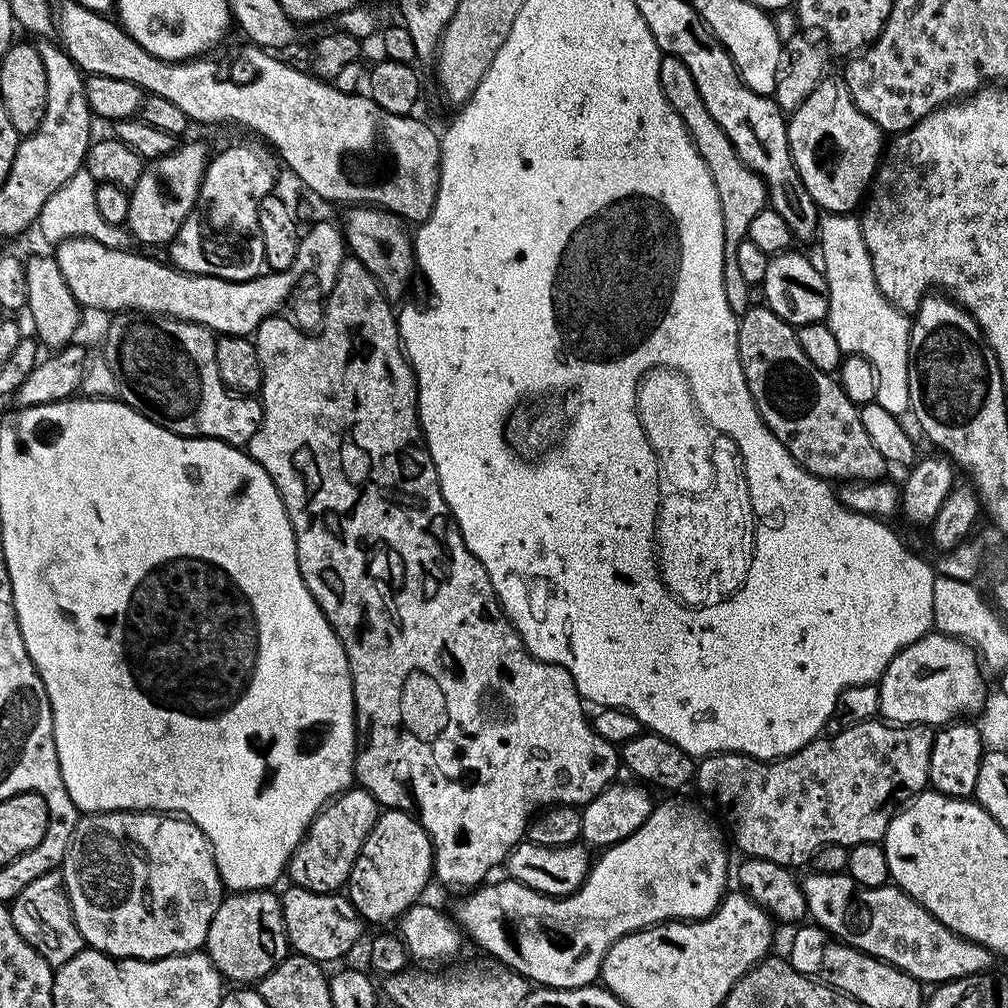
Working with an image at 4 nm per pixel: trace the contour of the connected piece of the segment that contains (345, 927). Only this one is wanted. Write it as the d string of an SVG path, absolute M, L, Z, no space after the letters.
M288 886L280 896L282 906L282 918L284 919L284 929L288 935L288 943L291 951L298 956L305 956L317 962L324 960L336 960L339 956L344 956L360 940L360 935L366 929L365 921L360 919L356 913L356 907L348 901L347 895L333 894L330 892L311 892L305 888Z

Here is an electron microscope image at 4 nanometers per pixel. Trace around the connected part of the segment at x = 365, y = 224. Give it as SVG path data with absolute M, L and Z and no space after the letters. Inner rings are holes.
M352 206L345 212L348 213L342 219L342 231L347 251L362 262L366 270L370 270L373 278L380 283L385 298L390 302L403 301L412 275L415 277L418 272L414 240L410 232L404 229L407 228L405 221L393 212L371 206Z

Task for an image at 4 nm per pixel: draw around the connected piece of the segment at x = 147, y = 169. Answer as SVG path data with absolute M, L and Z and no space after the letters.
M181 143L170 154L149 160L142 170L142 178L130 190L130 214L126 228L133 241L167 246L178 234L182 222L196 205L204 172L208 168L210 151L204 144Z

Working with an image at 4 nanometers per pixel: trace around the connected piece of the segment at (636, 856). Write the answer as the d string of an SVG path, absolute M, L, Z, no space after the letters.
M676 798L669 804L657 803L653 807L650 818L646 818L646 822L642 822L642 826L638 826L638 830L634 830L634 834L630 834L630 838L626 838L622 842L612 845L610 848L603 849L599 853L600 856L595 857L594 863L589 867L588 877L584 880L583 886L576 892L571 892L568 896L543 896L540 892L530 890L526 886L522 886L516 880L507 878L501 879L501 884L491 884L485 882L469 891L468 896L460 904L460 909L454 912L454 919L461 929L477 944L480 948L485 948L492 956L497 956L499 963L505 968L511 968L513 972L517 972L519 976L523 976L525 980L536 986L546 988L585 988L588 984L596 984L600 980L600 967L606 958L606 954L610 950L610 946L614 946L616 940L620 940L623 936L629 936L632 932L637 932L640 928L647 928L653 924L662 924L665 922L687 922L690 920L702 920L705 916L715 912L716 907L720 905L720 901L726 895L726 889L730 884L730 868L728 872L728 852L724 849L724 840L726 844L726 836L716 829L716 824L703 812L700 808L695 808L692 804L679 804Z

